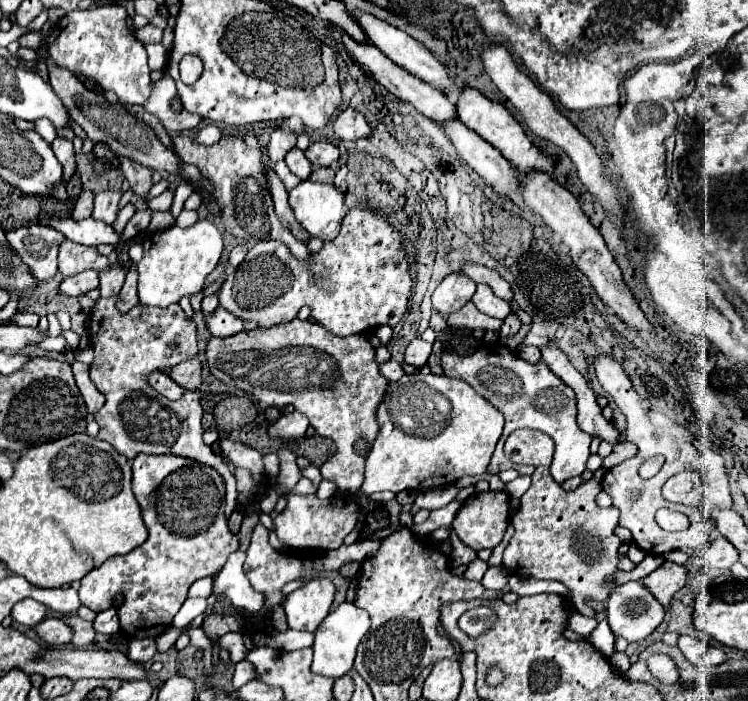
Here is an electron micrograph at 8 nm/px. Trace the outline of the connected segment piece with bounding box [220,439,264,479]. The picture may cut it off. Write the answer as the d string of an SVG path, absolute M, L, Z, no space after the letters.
M222 439L220 441L220 451L224 455L230 457L230 461L236 467L244 467L250 469L254 479L260 479L264 475L264 463L262 463L262 453L258 453L256 449L238 443L238 441L230 441L230 439Z

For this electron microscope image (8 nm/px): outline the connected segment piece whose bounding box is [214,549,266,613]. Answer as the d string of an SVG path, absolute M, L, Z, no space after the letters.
M240 549L228 557L228 563L222 567L222 571L214 579L214 595L222 593L232 601L234 607L244 609L248 613L260 613L266 597L252 589L248 577L242 571L244 559L246 559L246 553Z

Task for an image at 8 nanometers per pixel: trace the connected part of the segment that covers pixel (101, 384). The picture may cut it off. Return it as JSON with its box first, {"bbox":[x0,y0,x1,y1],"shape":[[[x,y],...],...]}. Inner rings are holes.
{"bbox":[90,297,236,519],"shape":[[[100,297],[90,317],[90,337],[94,349],[90,379],[106,397],[104,407],[94,413],[94,419],[100,425],[98,439],[108,441],[128,459],[134,459],[138,453],[176,455],[216,469],[226,485],[224,517],[228,519],[236,509],[236,479],[222,457],[202,441],[204,427],[200,401],[190,403],[198,407],[184,407],[184,401],[168,401],[166,397],[156,395],[146,383],[146,375],[150,371],[174,367],[180,361],[196,357],[198,349],[194,321],[186,319],[180,305],[172,305],[168,309],[136,305],[122,315],[116,309],[116,297]],[[170,343],[176,343],[176,347],[170,347]]]}

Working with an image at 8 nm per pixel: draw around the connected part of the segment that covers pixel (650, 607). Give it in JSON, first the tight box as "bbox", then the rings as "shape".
{"bbox":[606,581,664,641],"shape":[[[640,581],[616,587],[606,601],[606,613],[612,633],[626,641],[644,641],[664,619],[664,607]]]}

